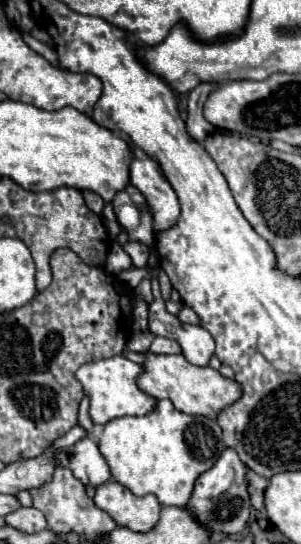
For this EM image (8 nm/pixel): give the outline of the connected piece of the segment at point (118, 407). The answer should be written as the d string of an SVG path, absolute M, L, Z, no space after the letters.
M112 356L106 360L88 362L76 370L76 380L82 384L82 392L90 400L88 412L94 424L106 424L112 418L120 418L120 416L144 416L154 410L156 400L144 394L136 386L136 378L140 372L142 372L142 366L130 362L124 356Z

